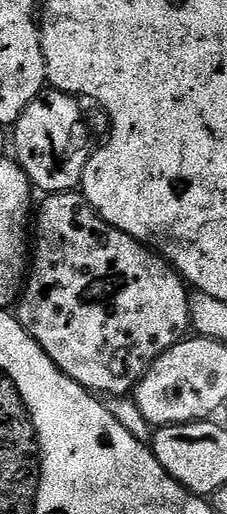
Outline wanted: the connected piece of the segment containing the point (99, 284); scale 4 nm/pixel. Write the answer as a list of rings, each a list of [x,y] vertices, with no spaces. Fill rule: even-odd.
[[[79,191],[53,192],[43,197],[40,204],[40,213],[34,216],[34,251],[30,256],[30,271],[26,276],[26,283],[22,288],[22,295],[18,300],[18,319],[20,324],[38,342],[38,346],[57,364],[60,371],[65,372],[74,382],[88,389],[93,394],[124,394],[135,385],[143,376],[145,370],[156,361],[166,350],[189,335],[192,323],[190,322],[190,306],[188,305],[189,285],[175,267],[163,256],[149,248],[147,243],[136,240],[130,234],[110,226],[102,217],[96,215]]]

